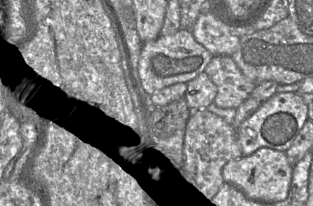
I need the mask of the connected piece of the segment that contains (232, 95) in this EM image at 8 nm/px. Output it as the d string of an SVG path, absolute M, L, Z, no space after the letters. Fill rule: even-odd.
M213 56L204 73L217 87L213 103L220 108L237 109L256 87L229 56Z

